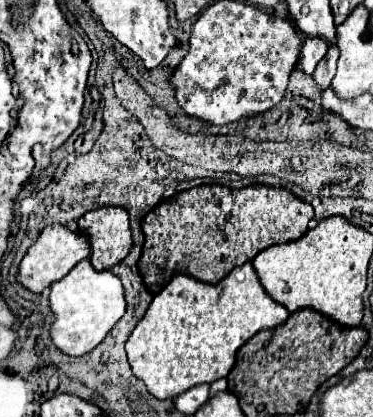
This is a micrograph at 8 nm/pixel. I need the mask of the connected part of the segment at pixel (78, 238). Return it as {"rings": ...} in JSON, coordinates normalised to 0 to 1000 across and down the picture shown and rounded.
{"rings":[[[164,537],[126,542],[126,547],[115,547],[99,580],[72,600],[67,619],[56,624],[51,647],[46,647],[46,676],[62,691],[105,705],[110,695],[137,686],[142,676],[153,676],[158,667],[180,662],[185,647],[196,638],[206,638],[217,624],[239,619],[239,604],[244,604],[239,576],[217,556],[190,556],[180,542],[164,542]]]}

